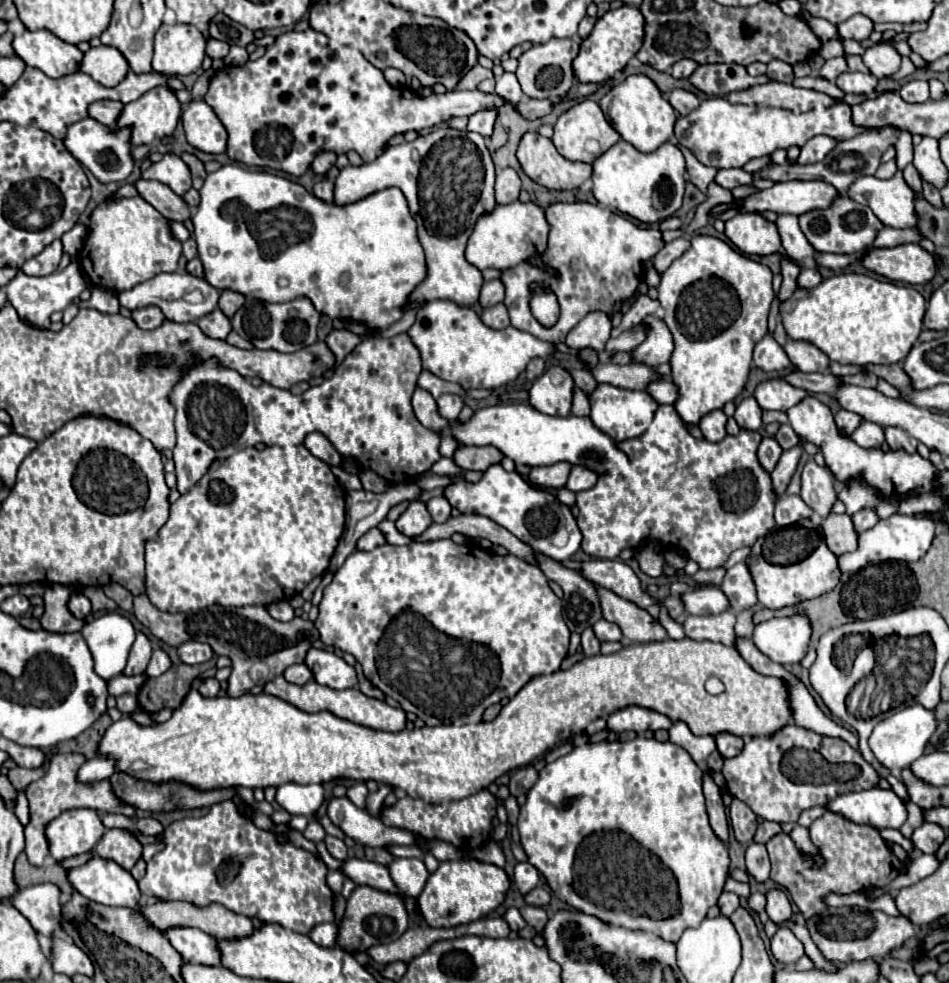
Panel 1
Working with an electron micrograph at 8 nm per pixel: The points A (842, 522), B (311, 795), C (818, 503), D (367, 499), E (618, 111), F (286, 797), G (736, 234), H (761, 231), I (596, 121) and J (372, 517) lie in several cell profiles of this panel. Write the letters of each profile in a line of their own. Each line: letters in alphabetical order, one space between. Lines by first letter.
A
B F
C
D J
E
G H
I

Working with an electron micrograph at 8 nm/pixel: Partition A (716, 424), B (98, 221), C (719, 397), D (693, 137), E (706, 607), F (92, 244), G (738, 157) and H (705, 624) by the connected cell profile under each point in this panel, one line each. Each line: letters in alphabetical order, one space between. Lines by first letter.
A
B F
C
D G
E
H

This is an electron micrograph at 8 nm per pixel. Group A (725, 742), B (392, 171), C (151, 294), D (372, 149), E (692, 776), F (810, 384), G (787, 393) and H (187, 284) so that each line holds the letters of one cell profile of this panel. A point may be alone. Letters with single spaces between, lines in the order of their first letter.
A
B
C H
D
E
F
G

